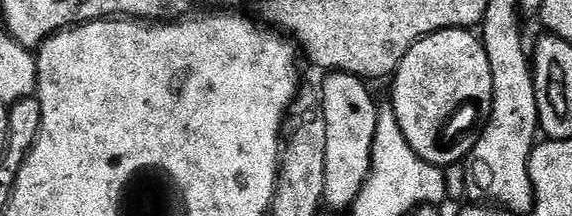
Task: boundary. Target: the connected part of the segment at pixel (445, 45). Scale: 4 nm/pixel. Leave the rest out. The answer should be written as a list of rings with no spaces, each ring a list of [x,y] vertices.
[[[464,28],[436,31],[414,44],[401,60],[391,83],[390,108],[395,112],[407,144],[417,156],[441,168],[446,168],[450,156],[436,154],[438,148],[434,148],[434,136],[438,124],[458,102],[468,100],[470,96],[488,100],[488,96],[494,93],[487,51],[477,35]]]

